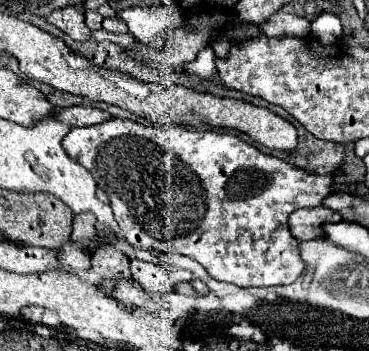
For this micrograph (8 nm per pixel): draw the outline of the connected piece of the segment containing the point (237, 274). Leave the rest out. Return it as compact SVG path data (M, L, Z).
M111 117L105 123L97 123L97 125L89 125L89 127L71 127L71 131L63 137L61 141L63 149L67 151L67 155L71 159L75 159L77 163L81 163L97 181L97 185L109 195L111 199L111 209L115 213L115 219L123 231L123 239L127 239L131 245L141 247L141 249L159 249L163 253L181 253L187 257L193 257L195 261L199 261L207 273L217 279L217 281L225 281L225 283L233 283L239 287L269 287L269 285L287 285L293 283L299 273L303 271L303 261L299 259L299 251L297 251L297 239L289 233L289 213L301 207L313 207L313 205L321 205L321 199L325 195L331 193L331 177L329 175L313 175L307 171L301 171L295 165L289 165L273 155L265 155L259 149L255 149L253 145L245 143L243 139L237 139L233 135L227 133L215 133L215 131L187 131L179 125L161 125L161 127L145 127L139 123L133 123L129 119L119 119L119 117Z

